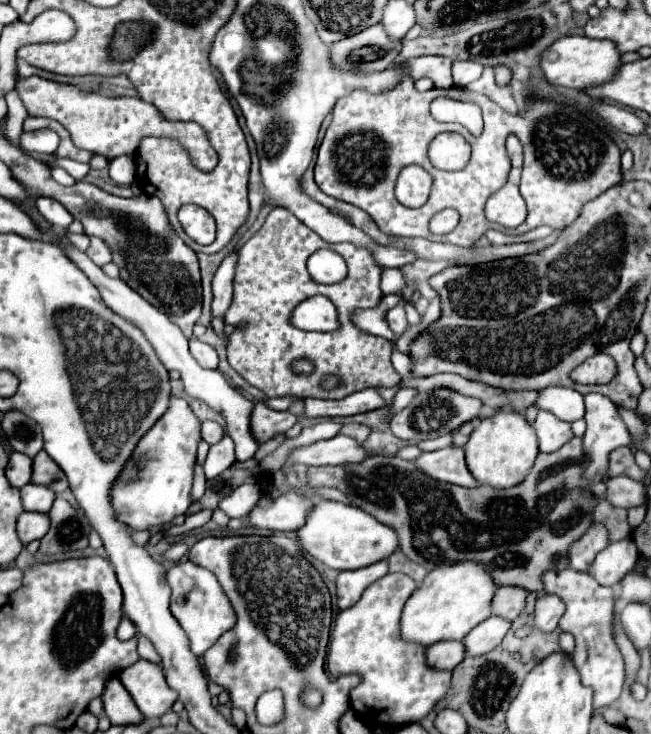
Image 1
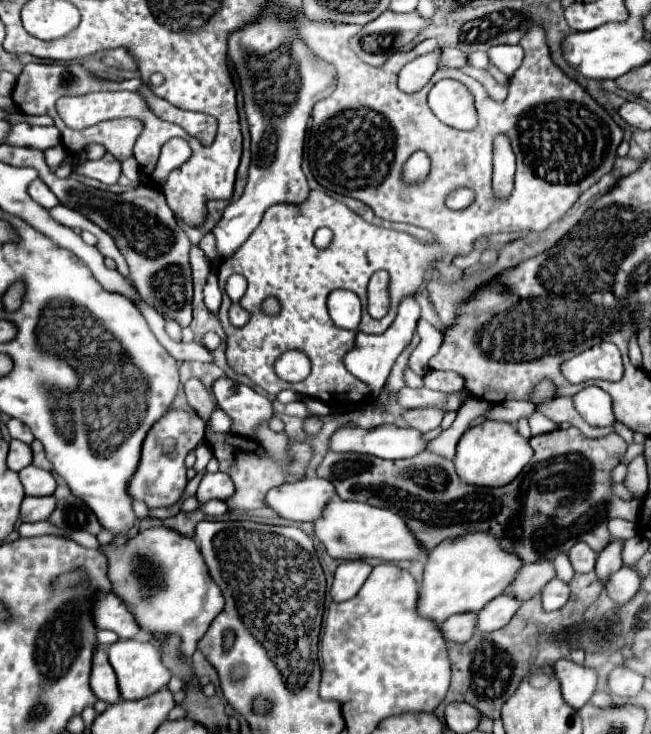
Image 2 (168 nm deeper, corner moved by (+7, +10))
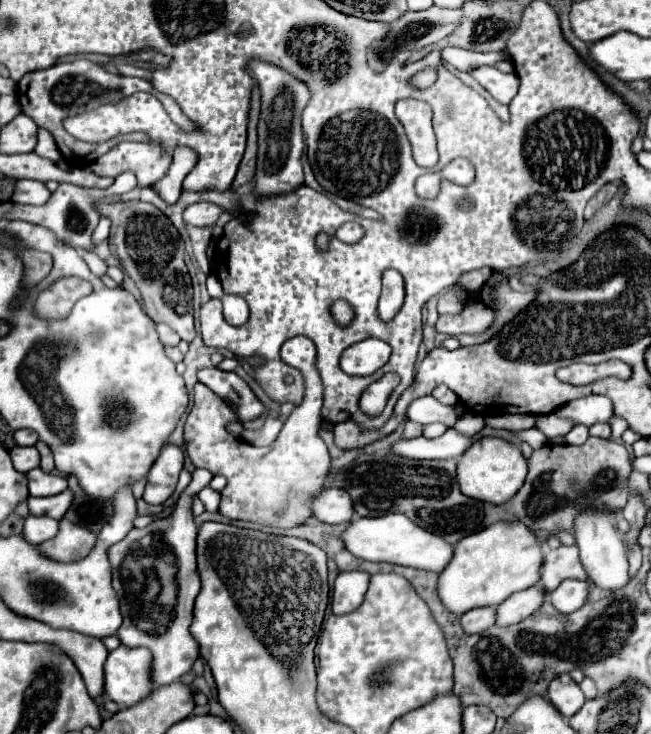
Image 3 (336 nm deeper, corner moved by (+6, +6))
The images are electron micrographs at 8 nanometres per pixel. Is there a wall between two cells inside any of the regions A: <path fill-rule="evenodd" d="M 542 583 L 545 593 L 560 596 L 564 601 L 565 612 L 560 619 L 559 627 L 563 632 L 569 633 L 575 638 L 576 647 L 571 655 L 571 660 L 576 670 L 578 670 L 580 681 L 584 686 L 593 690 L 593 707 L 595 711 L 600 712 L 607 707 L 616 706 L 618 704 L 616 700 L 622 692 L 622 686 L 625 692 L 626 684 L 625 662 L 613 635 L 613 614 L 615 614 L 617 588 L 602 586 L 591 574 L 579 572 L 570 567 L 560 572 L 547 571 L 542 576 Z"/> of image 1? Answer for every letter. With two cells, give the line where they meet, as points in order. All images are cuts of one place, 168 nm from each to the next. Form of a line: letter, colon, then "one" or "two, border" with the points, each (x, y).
A: one

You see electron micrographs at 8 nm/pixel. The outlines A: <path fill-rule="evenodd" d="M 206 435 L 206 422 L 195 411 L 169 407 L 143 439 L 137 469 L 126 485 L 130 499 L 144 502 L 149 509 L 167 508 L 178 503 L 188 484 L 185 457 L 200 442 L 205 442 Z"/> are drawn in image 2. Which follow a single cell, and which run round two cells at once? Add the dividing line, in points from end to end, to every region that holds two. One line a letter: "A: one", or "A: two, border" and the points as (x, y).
A: one

